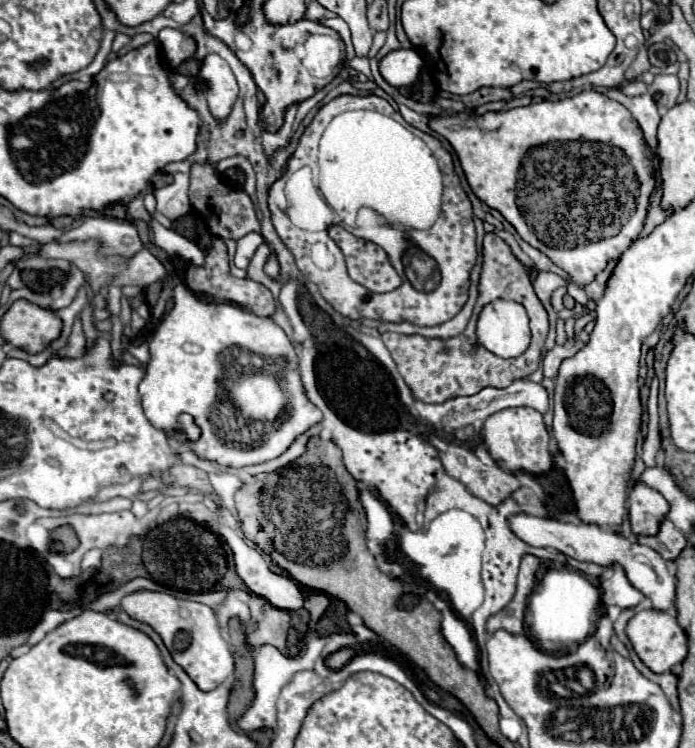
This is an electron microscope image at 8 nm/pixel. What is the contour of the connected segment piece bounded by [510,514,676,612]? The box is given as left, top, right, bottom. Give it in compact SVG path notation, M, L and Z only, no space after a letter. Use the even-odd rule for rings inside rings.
M516 514L510 518L510 528L512 532L522 538L524 542L532 546L544 546L544 548L554 548L574 560L580 562L594 562L600 566L614 566L620 564L626 572L626 578L634 588L638 588L646 598L650 598L652 608L658 612L666 612L674 606L674 596L676 596L676 582L674 576L670 574L666 562L658 552L654 552L648 546L636 544L628 538L624 538L620 532L612 530L602 530L596 524L572 524L572 522L560 522L560 520L546 520L546 518L536 518L530 514Z

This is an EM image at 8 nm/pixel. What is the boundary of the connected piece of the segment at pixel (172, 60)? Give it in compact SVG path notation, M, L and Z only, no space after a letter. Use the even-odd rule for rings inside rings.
M164 28L160 34L158 34L158 42L160 42L160 46L162 46L162 50L164 50L164 56L166 56L166 64L168 64L168 68L176 68L180 62L184 62L184 60L188 60L192 54L194 54L194 50L196 50L196 42L190 38L190 36L186 36L186 34L182 34L180 30L172 30L172 28Z

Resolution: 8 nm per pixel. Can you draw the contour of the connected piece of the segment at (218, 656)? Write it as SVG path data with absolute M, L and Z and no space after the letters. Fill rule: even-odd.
M138 590L122 598L122 610L132 618L150 624L164 640L172 658L188 672L200 690L212 690L234 674L234 656L230 644L220 634L220 624L214 610L200 602L176 598L166 592Z

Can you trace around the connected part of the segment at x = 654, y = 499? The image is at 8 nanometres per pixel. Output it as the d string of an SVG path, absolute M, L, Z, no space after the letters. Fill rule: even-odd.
M636 482L628 494L628 516L634 534L656 534L660 520L668 512L664 496L642 482Z

